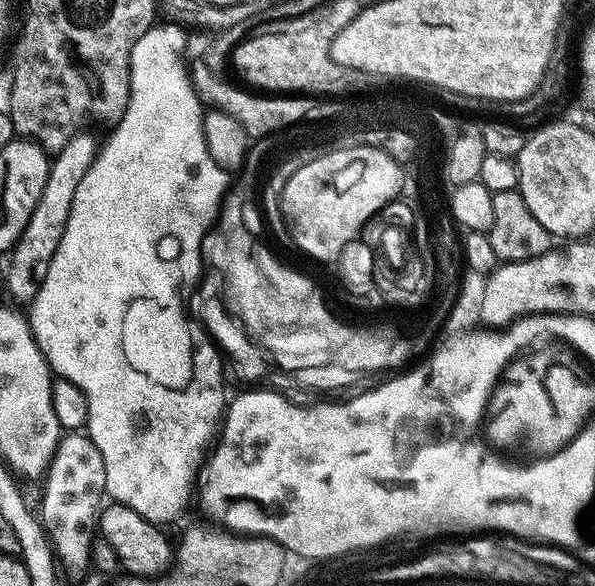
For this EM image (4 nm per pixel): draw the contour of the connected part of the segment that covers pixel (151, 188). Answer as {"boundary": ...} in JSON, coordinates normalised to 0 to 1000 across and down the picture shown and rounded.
{"boundary":[[[262,38],[242,58],[235,58],[235,65],[229,72],[229,78],[222,78],[222,99],[218,101],[218,172],[208,188],[205,203],[197,206],[192,227],[185,235],[176,239],[175,247],[165,261],[161,271],[148,297],[141,297],[141,304],[134,309],[134,317],[128,317],[128,338],[121,338],[121,365],[114,365],[114,386],[108,386],[108,406],[101,406],[101,420],[94,420],[94,433],[87,440],[87,454],[81,454],[81,468],[74,474],[74,481],[67,488],[67,495],[61,502],[61,509],[49,514],[47,544],[50,548],[50,565],[55,567],[61,584],[67,590],[67,597],[77,608],[77,614],[84,621],[84,633],[92,643],[121,652],[128,659],[134,659],[138,671],[148,679],[148,713],[145,715],[143,735],[148,739],[151,753],[161,761],[161,768],[168,768],[168,782],[175,782],[175,809],[178,811],[178,846],[190,858],[207,860],[222,870],[229,870],[229,877],[235,877],[245,887],[267,898],[279,898],[284,887],[292,887],[313,867],[313,857],[323,850],[323,826],[319,823],[334,811],[336,800],[343,790],[343,780],[348,776],[350,766],[355,763],[356,753],[361,749],[363,739],[368,735],[370,725],[376,715],[376,705],[383,695],[383,674],[373,664],[373,614],[368,596],[363,592],[360,580],[350,572],[339,553],[331,544],[323,543],[321,534],[313,534],[313,526],[306,520],[306,503],[323,493],[334,483],[341,468],[339,444],[339,410],[346,404],[348,396],[360,387],[360,379],[366,372],[368,362],[373,358],[373,343],[390,314],[388,295],[378,294],[370,283],[363,283],[363,276],[356,276],[356,263],[350,263],[350,249],[343,242],[343,222],[339,220],[339,200],[343,196],[343,177],[333,169],[331,154],[324,147],[321,137],[321,118],[316,114],[313,96],[313,60],[314,49],[299,43],[281,38]]]}

